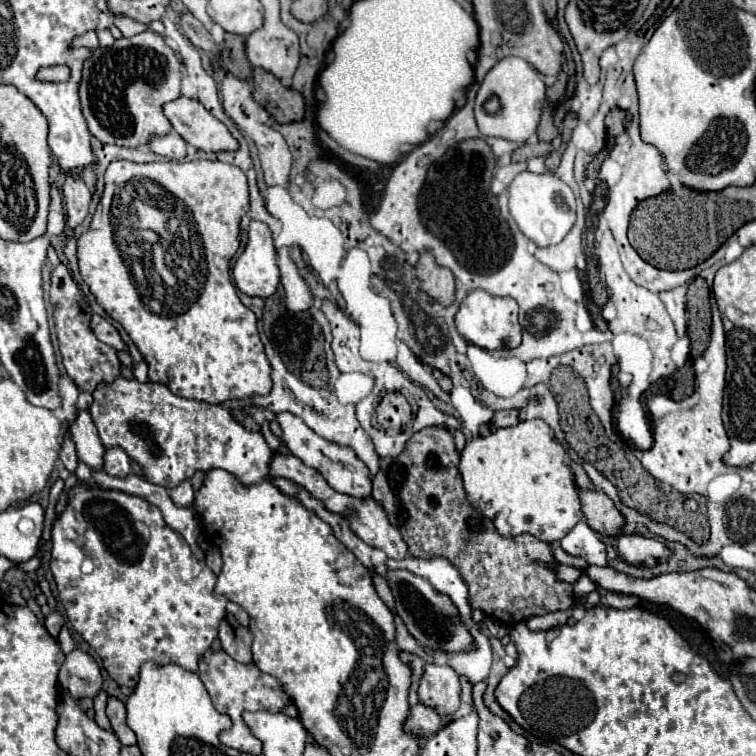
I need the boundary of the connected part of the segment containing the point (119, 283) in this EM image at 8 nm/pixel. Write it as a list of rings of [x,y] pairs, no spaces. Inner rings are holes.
[[[112,160],[104,172],[104,192],[92,216],[90,228],[78,238],[76,242],[76,256],[82,280],[88,284],[90,292],[96,296],[96,302],[102,310],[122,324],[128,332],[130,340],[138,346],[140,354],[148,364],[148,380],[168,386],[176,396],[186,396],[198,402],[208,404],[222,404],[228,400],[246,400],[252,396],[266,396],[272,390],[272,366],[264,354],[264,346],[258,336],[258,320],[256,314],[244,306],[236,294],[236,286],[230,280],[230,260],[240,246],[240,220],[250,208],[250,194],[248,194],[248,180],[246,174],[232,164],[212,162],[212,160],[194,160],[194,162],[152,162],[152,164],[136,164],[128,160]],[[164,258],[172,258],[172,268],[162,264]]]

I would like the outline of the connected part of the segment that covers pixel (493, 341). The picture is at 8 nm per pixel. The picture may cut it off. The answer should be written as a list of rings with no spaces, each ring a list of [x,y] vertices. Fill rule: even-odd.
[[[472,290],[460,304],[456,314],[458,332],[470,342],[486,350],[516,348],[520,344],[520,324],[518,324],[518,304],[508,296],[492,296],[486,290]]]

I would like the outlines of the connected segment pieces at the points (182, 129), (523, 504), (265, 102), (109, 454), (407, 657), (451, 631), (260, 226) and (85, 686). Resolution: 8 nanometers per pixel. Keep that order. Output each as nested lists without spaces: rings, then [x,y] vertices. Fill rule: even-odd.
[[[180,96],[178,100],[164,104],[164,114],[172,128],[198,150],[232,152],[240,148],[238,140],[228,132],[228,128],[196,100]]]
[[[524,420],[518,426],[466,440],[458,470],[470,504],[490,518],[502,536],[532,534],[552,544],[584,520],[574,472],[564,458],[568,458],[566,446],[552,436],[544,420]]]
[[[254,68],[254,100],[262,104],[278,124],[300,122],[304,118],[304,96],[292,88],[284,88],[278,78],[266,70]]]
[[[122,448],[106,450],[106,454],[104,454],[104,472],[112,474],[116,478],[126,478],[128,474],[132,474],[130,458],[126,456],[126,452]]]
[[[402,652],[400,654],[402,656],[402,660],[412,668],[412,672],[414,672],[414,676],[416,678],[420,678],[420,674],[422,674],[422,668],[424,668],[424,662],[416,656],[416,654],[410,654],[410,652]]]
[[[390,570],[388,572],[388,584],[392,588],[392,594],[396,598],[396,612],[404,620],[408,632],[426,648],[432,650],[468,650],[472,648],[472,636],[468,634],[468,628],[460,624],[458,610],[450,602],[448,596],[438,594],[424,578],[410,574],[408,570]]]
[[[250,222],[248,244],[232,270],[240,292],[248,296],[270,298],[280,284],[280,270],[276,264],[276,248],[272,232],[264,222]]]
[[[72,650],[66,656],[58,674],[58,682],[64,690],[70,692],[74,700],[80,700],[84,696],[94,698],[102,688],[102,676],[98,664],[88,652],[82,650]]]

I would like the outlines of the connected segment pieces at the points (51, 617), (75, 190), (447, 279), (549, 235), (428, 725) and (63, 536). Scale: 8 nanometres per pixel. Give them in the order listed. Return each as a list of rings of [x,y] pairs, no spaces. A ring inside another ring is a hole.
[[[50,612],[50,614],[44,618],[44,626],[46,626],[46,630],[56,638],[58,632],[60,632],[60,626],[62,626],[62,616],[56,614],[56,612]]]
[[[66,174],[62,192],[64,192],[64,198],[66,198],[68,226],[76,228],[86,218],[86,214],[88,214],[90,190],[88,190],[84,178],[68,178],[68,174]]]
[[[430,250],[420,254],[416,278],[420,280],[420,288],[442,306],[450,306],[454,302],[454,274],[450,268],[436,264],[436,258]]]
[[[520,172],[510,184],[510,214],[526,238],[534,240],[540,248],[558,244],[576,222],[576,200],[572,188],[556,174]]]
[[[416,704],[410,708],[410,718],[406,722],[406,730],[412,730],[412,732],[424,734],[424,736],[432,736],[442,726],[444,726],[444,718],[440,718],[440,714],[436,714],[436,710],[432,710],[432,706]]]
[[[76,482],[68,490],[66,502],[68,504],[52,524],[50,570],[58,584],[60,602],[72,628],[96,650],[108,676],[120,686],[132,688],[138,680],[138,668],[144,660],[178,664],[190,672],[196,672],[198,658],[210,648],[212,640],[218,636],[218,626],[226,616],[228,600],[214,594],[214,572],[204,562],[194,558],[186,540],[164,522],[160,510],[140,496]],[[80,534],[86,536],[82,550],[94,560],[96,566],[92,574],[82,574],[80,562],[70,564],[68,550],[76,552],[76,548],[68,548],[68,544]]]

